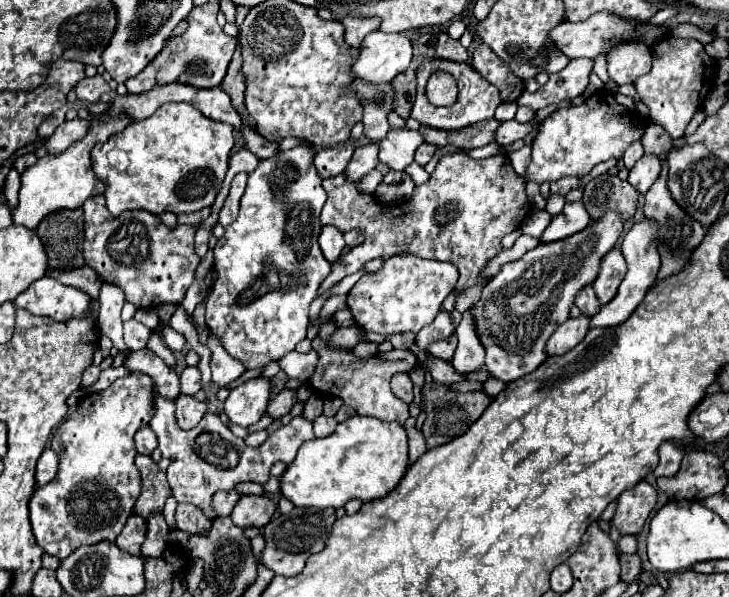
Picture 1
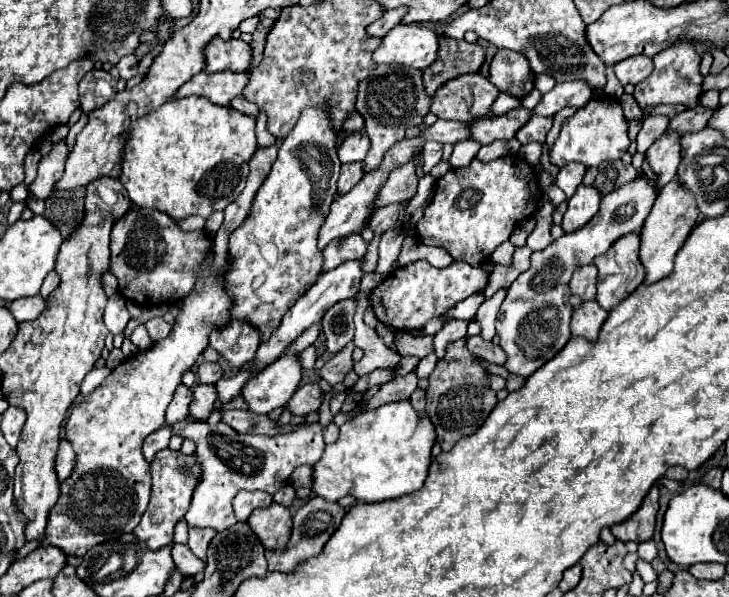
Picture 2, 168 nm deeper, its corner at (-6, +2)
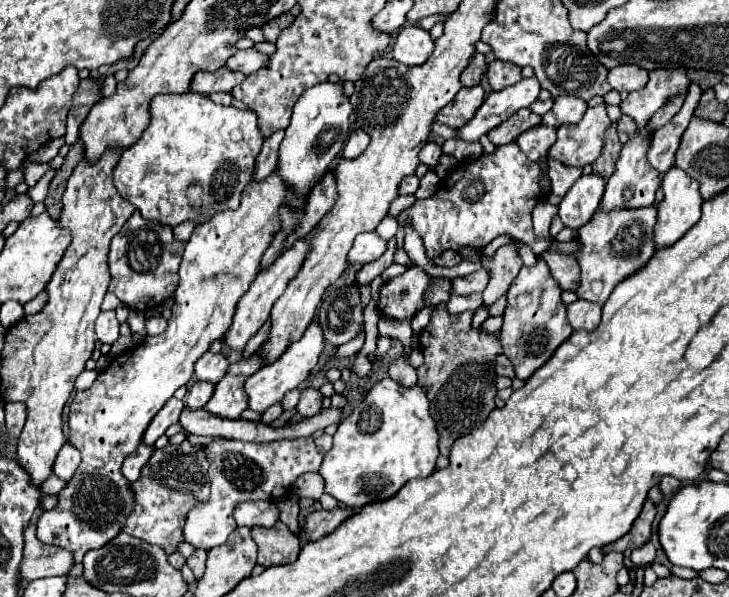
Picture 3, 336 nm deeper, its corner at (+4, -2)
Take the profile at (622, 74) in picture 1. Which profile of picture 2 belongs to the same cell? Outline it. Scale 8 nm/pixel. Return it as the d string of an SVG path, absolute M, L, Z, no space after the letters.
M632 56L632 58L626 58L624 62L614 64L614 74L620 80L620 84L626 86L626 84L638 84L644 78L648 78L652 68L654 68L652 58L648 58L648 56Z

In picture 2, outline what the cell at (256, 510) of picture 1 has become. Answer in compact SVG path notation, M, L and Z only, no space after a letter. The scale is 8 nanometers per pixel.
M272 504L268 510L256 510L248 518L250 528L266 550L284 550L292 532L292 516L286 506Z

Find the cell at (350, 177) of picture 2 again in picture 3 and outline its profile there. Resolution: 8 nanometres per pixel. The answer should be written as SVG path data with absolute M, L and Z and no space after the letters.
M328 170L324 174L322 182L310 192L308 202L306 202L306 216L304 216L302 224L296 228L296 232L286 240L286 246L290 246L302 234L310 232L320 222L320 218L324 218L324 214L334 206L334 198L338 198L338 190L336 190L336 182L334 182L334 170Z

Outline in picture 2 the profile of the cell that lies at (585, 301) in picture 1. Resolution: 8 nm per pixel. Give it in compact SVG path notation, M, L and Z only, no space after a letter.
M594 264L578 266L570 280L572 294L580 296L582 300L594 300L596 298L596 274L598 274L598 270Z

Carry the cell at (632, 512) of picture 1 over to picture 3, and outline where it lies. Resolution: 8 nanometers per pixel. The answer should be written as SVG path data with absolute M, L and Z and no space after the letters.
M646 498L644 508L642 508L640 516L636 518L634 526L630 528L630 532L624 534L622 538L618 538L618 540L612 542L612 544L606 544L606 546L602 548L602 552L604 552L604 554L608 554L608 552L624 552L624 550L634 550L634 548L638 548L638 546L644 546L644 544L650 540L654 516L656 516L654 502L652 502L650 498Z

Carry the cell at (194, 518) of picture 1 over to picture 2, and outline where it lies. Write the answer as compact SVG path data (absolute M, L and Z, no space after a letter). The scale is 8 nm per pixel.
M190 530L188 546L202 562L206 562L206 550L214 536L216 536L216 530Z

